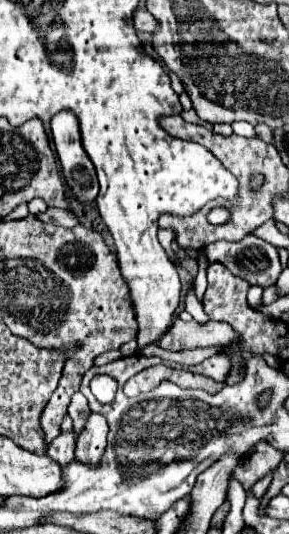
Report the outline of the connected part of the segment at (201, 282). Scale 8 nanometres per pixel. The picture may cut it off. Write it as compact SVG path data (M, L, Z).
M203 252L199 254L199 274L195 278L195 294L197 294L197 300L203 302L203 294L205 294L205 288L207 288L207 278L205 278L205 260L203 260Z

